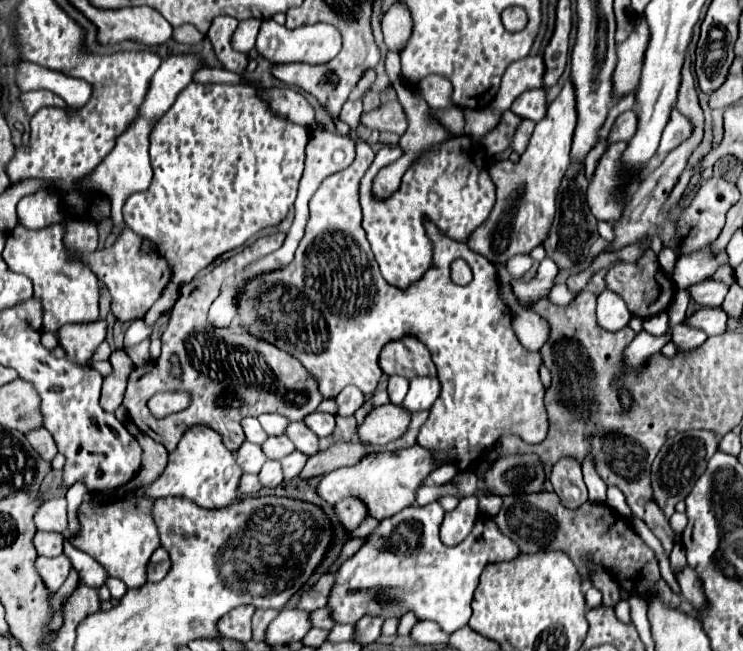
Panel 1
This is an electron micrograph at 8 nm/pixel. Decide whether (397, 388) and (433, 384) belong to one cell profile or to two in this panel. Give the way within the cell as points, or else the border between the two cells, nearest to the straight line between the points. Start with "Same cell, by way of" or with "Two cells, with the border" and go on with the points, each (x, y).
Two cells, with the border (400, 405), (403, 402), (405, 395), (407, 394), (410, 385), (410, 380)

